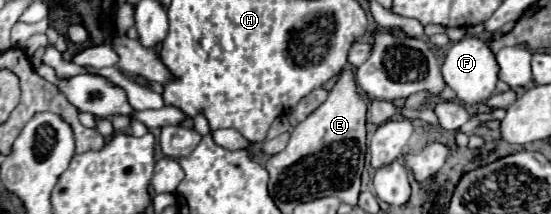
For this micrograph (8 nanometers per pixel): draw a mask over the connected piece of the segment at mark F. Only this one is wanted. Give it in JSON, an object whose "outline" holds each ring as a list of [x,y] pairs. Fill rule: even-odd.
{"outline":[[[464,37],[462,41],[454,43],[448,51],[446,51],[446,59],[442,63],[442,77],[446,81],[446,85],[450,85],[456,93],[456,99],[464,105],[474,105],[474,103],[482,103],[488,97],[494,95],[496,89],[496,81],[498,81],[498,63],[496,57],[490,49],[490,45],[478,37]]]}

